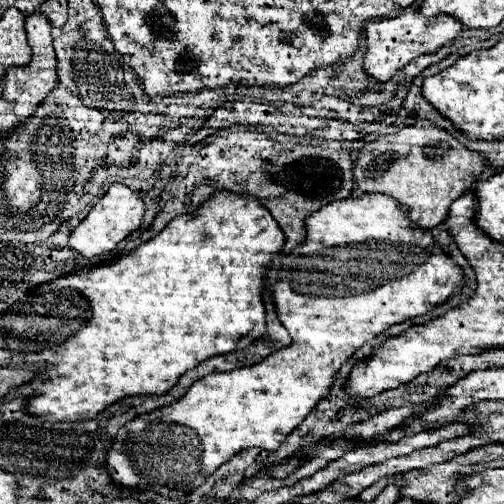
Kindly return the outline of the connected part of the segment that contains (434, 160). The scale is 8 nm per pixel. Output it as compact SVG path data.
M423 118L411 126L405 126L397 134L379 136L377 140L367 142L355 156L353 176L355 176L355 188L359 192L381 192L381 194L393 196L395 200L399 200L409 210L409 218L419 228L431 230L431 228L435 228L447 220L449 206L459 196L469 192L473 188L473 180L479 178L479 174L485 172L487 168L489 168L489 160L481 152L467 150L445 128L439 128L435 122Z

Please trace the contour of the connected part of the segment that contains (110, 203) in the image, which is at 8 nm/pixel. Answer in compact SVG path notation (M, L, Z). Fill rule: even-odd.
M111 184L107 194L89 210L87 218L71 232L69 248L85 258L107 254L115 250L115 246L123 238L127 238L131 232L135 232L141 226L143 214L145 214L145 204L137 194L133 194L125 184Z

